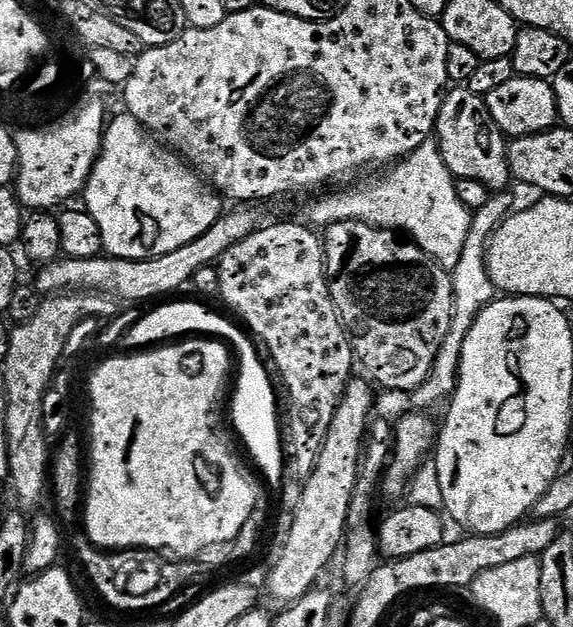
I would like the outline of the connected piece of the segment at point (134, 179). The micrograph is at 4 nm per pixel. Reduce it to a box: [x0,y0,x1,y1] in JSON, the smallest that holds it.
[83,114,223,260]

